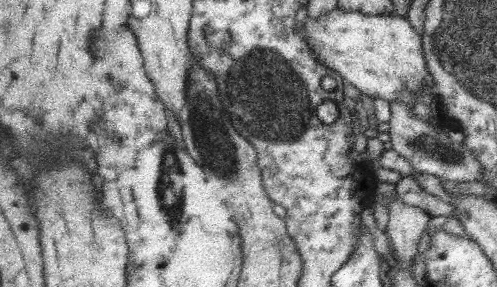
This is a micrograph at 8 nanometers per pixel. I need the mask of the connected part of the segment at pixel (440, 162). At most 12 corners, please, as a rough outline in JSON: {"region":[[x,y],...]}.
{"region":[[403,102],[389,103],[387,137],[411,168],[479,180],[476,158]]}

